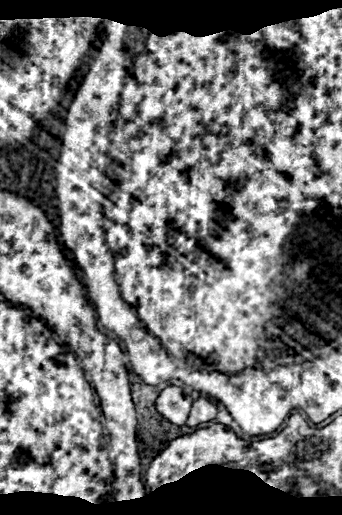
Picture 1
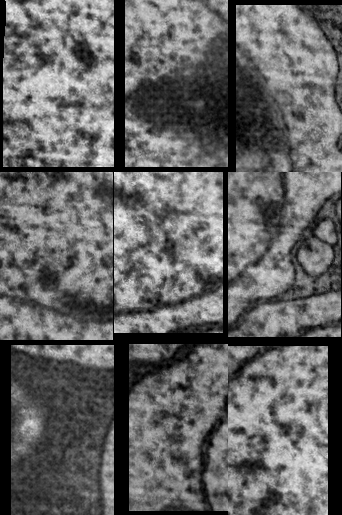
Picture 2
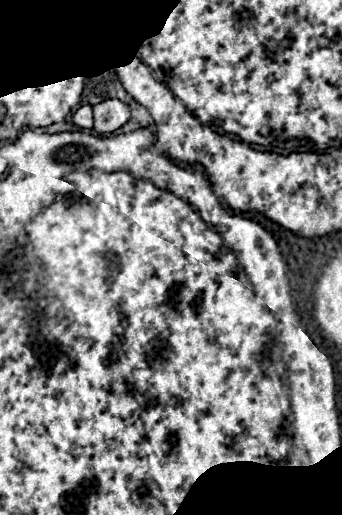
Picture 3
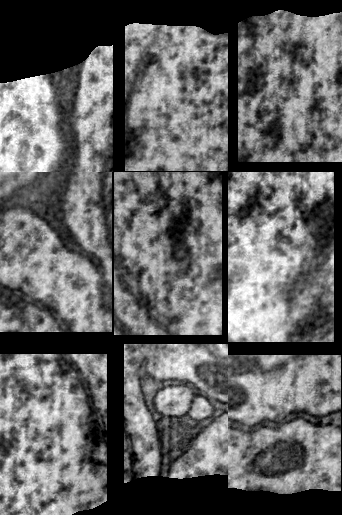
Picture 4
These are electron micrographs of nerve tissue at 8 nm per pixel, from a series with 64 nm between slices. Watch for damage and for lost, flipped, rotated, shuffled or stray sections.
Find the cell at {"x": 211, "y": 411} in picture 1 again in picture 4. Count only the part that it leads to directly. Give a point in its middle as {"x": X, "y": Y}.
{"x": 200, "y": 408}

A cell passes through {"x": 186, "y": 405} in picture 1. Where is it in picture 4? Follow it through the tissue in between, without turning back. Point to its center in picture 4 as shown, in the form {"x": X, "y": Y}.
{"x": 173, "y": 401}

